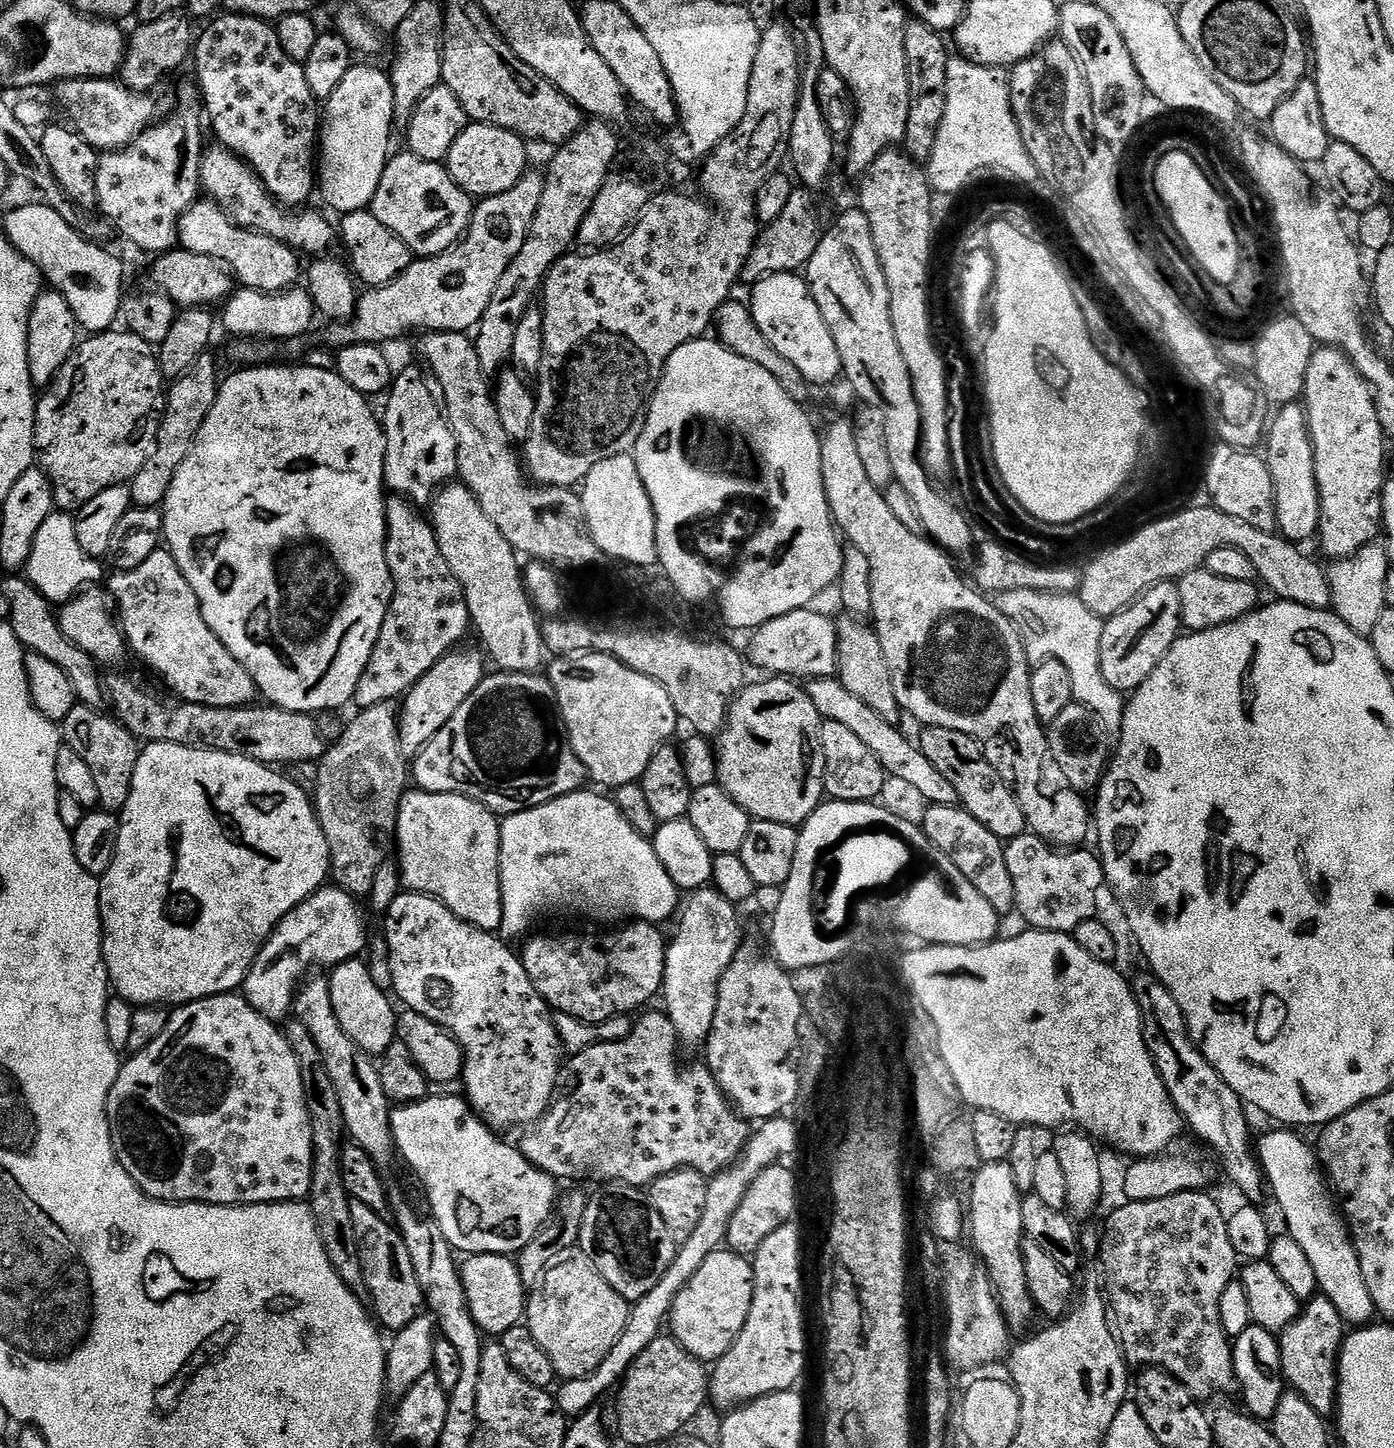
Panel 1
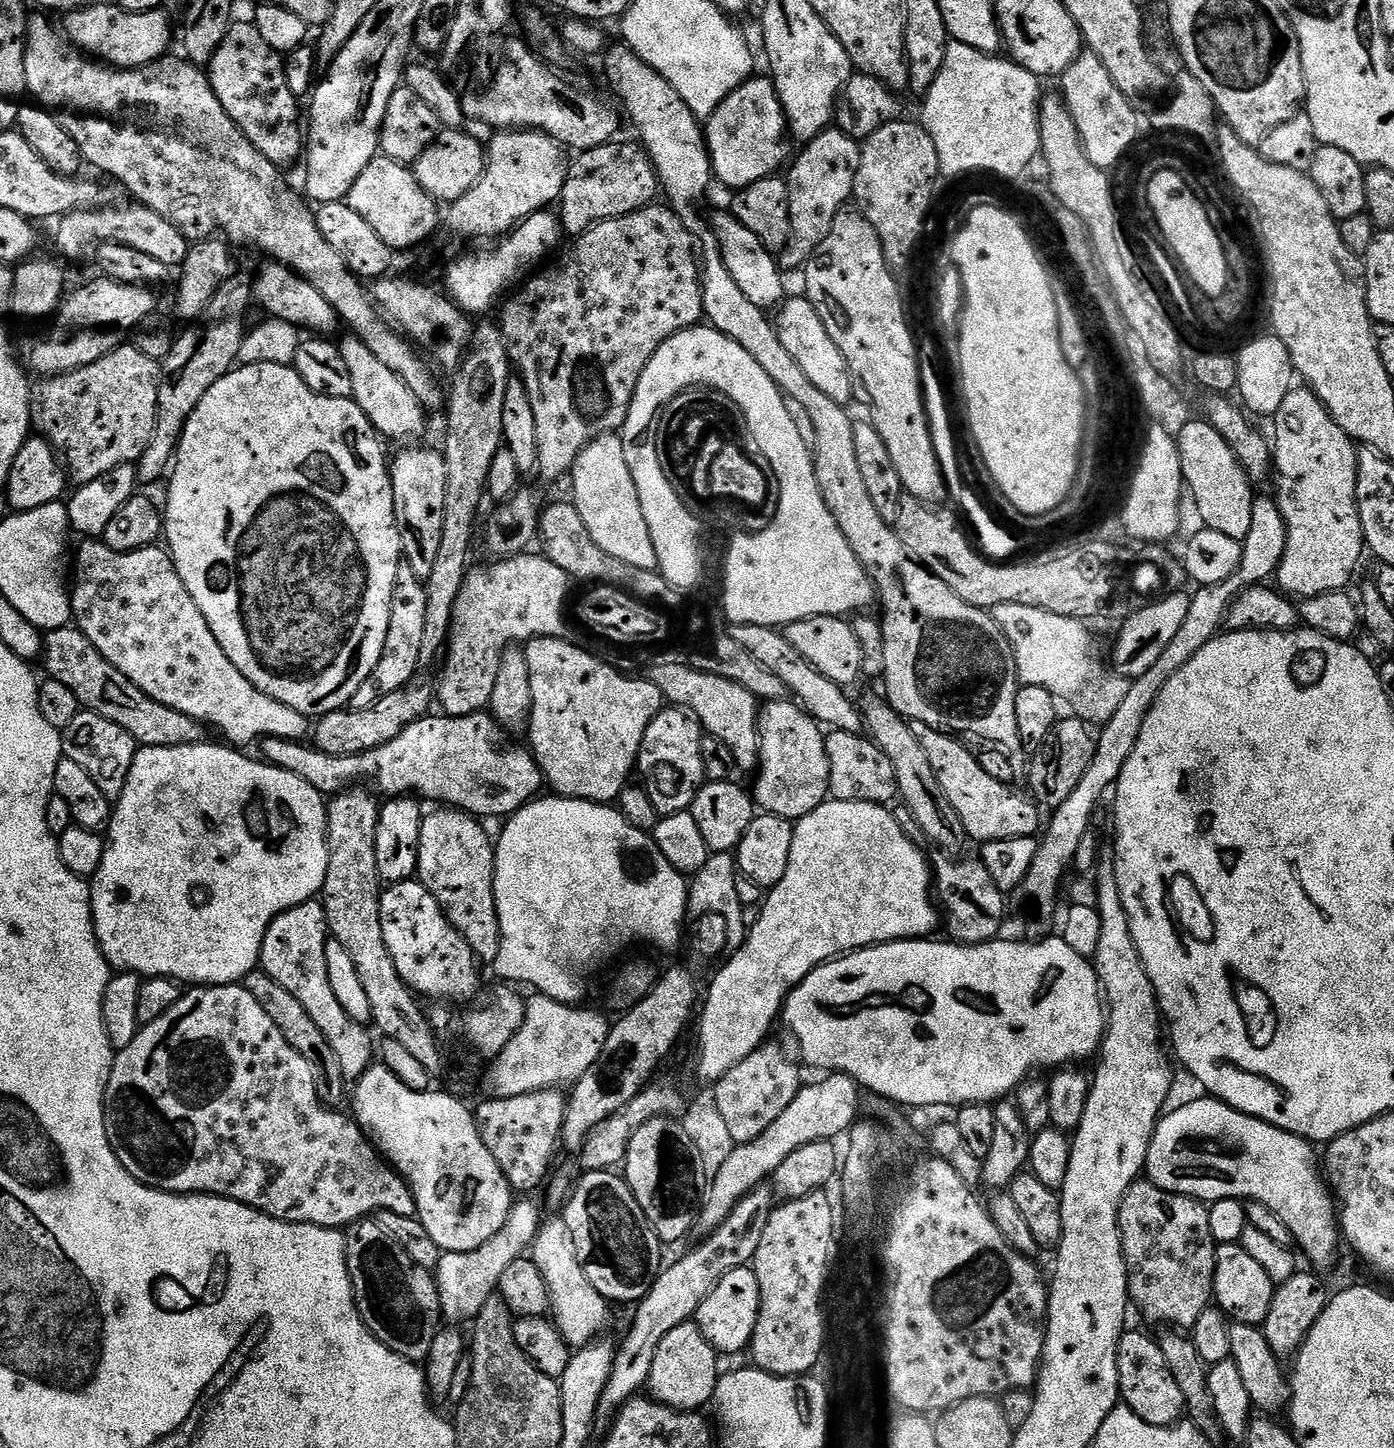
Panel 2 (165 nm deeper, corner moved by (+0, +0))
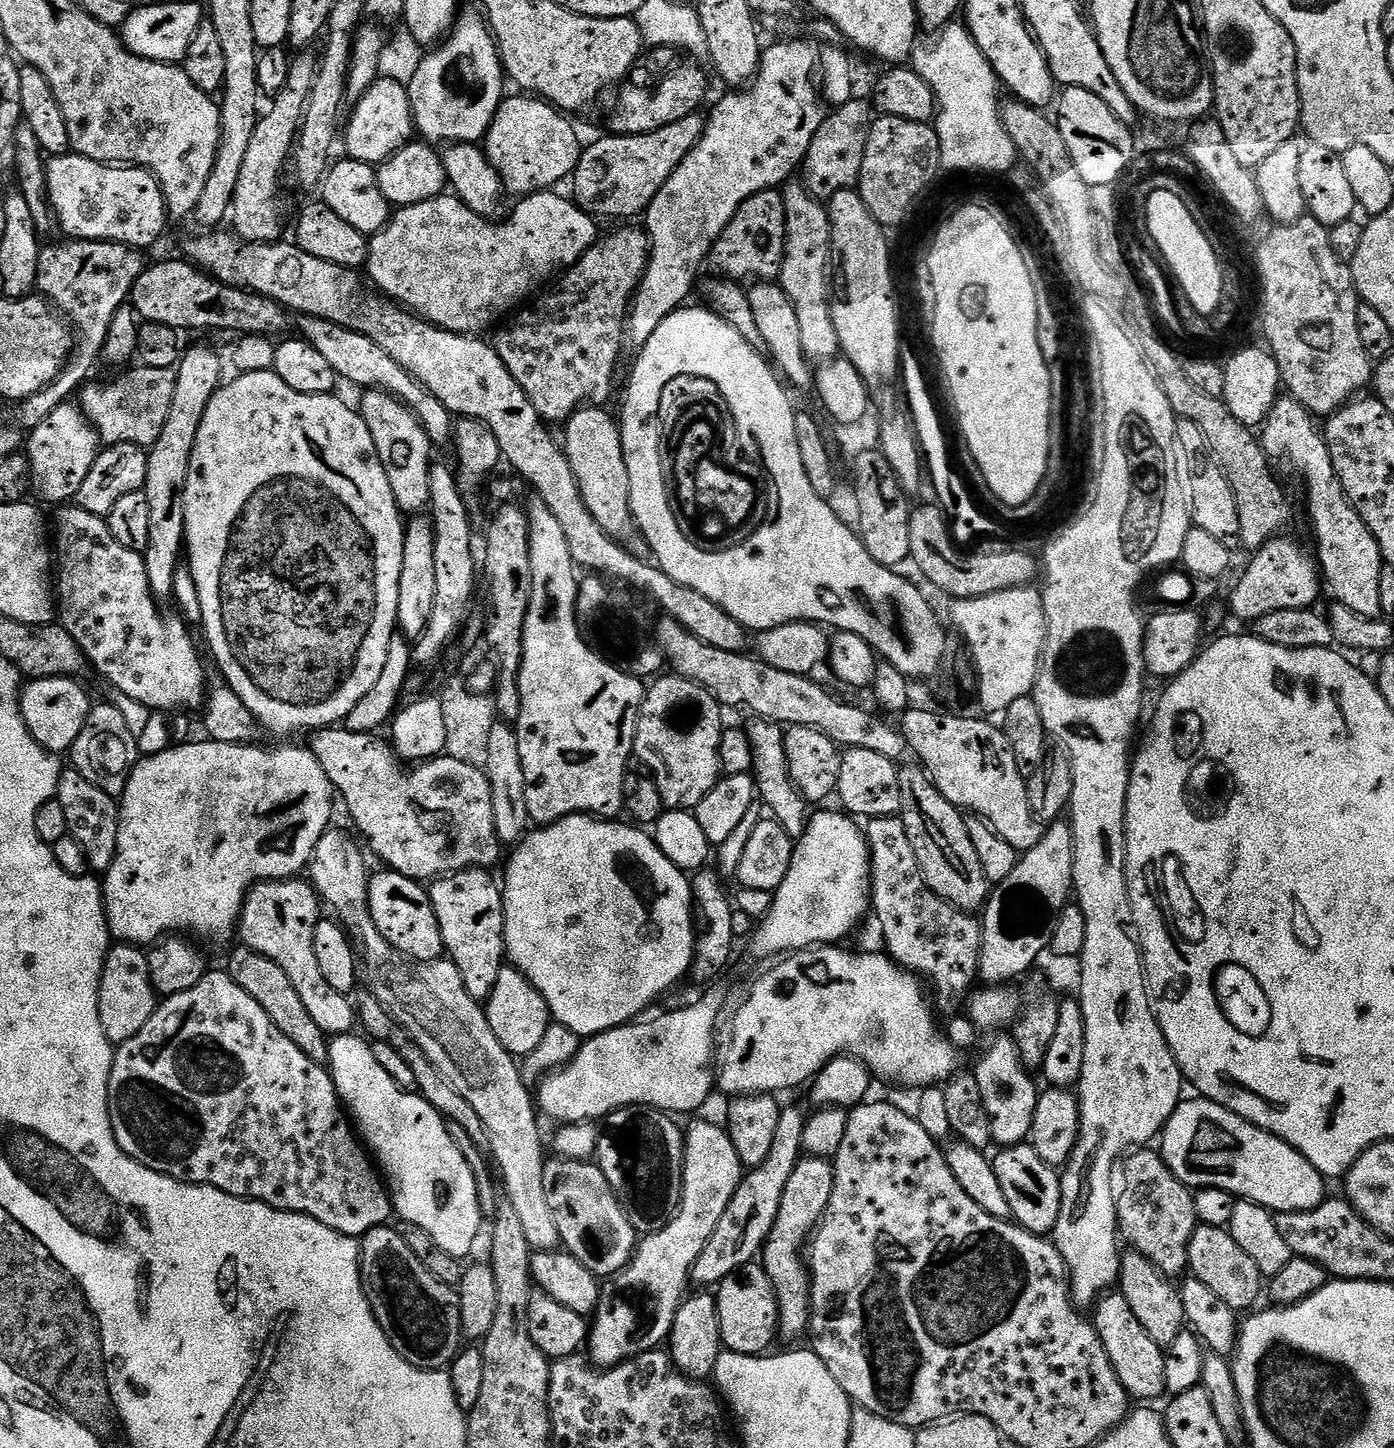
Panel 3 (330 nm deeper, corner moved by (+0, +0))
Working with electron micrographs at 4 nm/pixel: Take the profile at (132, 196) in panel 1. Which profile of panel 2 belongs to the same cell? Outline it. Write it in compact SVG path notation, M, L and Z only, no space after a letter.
M128 202L125 208L109 206L91 212L70 212L59 221L60 229L56 232L56 248L68 260L76 260L89 246L97 242L109 240L114 244L130 246L134 250L142 250L142 254L150 254L150 258L158 258L169 270L184 263L190 247L190 241L162 218L162 214L154 214L154 210L144 207L139 202Z

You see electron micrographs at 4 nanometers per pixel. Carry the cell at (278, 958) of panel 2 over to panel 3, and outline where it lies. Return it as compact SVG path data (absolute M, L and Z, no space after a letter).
M307 879L262 880L249 889L241 907L238 935L243 947L282 966L294 990L298 990L310 1018L318 1022L318 1030L331 1038L351 1033L357 1027L358 1012L345 993L334 990L334 986L326 982L318 966L318 958L314 955L314 930L322 919L320 908L321 898Z

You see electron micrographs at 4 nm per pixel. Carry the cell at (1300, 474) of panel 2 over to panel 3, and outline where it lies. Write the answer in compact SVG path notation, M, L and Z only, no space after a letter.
M1277 538L1268 540L1262 548L1255 549L1248 569L1240 576L1240 581L1232 588L1232 612L1240 620L1255 622L1274 610L1298 610L1312 608L1320 596L1322 573L1318 560L1300 544L1292 540Z

